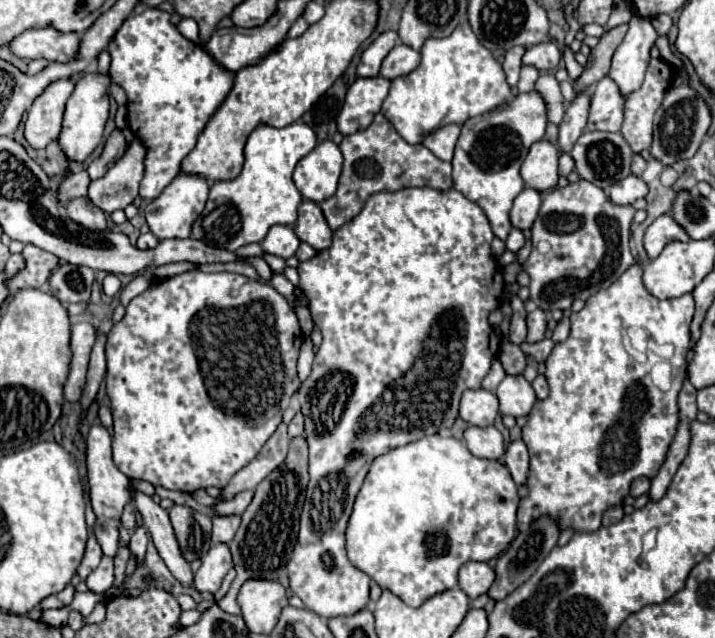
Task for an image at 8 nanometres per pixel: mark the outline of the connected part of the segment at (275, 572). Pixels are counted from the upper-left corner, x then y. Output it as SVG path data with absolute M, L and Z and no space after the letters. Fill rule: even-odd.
M295 437L289 445L289 453L285 461L275 469L269 477L265 477L255 489L255 497L247 511L241 515L241 527L233 541L229 543L233 555L233 567L237 577L229 589L229 593L217 603L223 611L239 615L241 609L237 605L237 593L241 585L249 579L271 579L277 581L285 571L287 561L291 559L293 547L297 543L299 533L299 513L305 501L305 487L309 481L307 473L307 441L303 437Z

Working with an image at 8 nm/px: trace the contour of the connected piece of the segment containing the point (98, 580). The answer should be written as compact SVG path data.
M103 557L99 567L85 579L85 585L93 593L105 593L113 585L113 559Z

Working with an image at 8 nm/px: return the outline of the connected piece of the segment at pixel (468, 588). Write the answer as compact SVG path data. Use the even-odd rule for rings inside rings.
M471 561L459 569L459 587L469 595L469 599L477 599L487 593L495 581L495 571L489 563Z

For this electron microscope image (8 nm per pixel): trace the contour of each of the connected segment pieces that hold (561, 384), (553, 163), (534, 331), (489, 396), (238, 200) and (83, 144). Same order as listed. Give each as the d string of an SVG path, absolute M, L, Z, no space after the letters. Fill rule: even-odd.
M641 265L629 267L611 287L589 297L585 307L579 313L571 315L571 333L567 341L557 343L545 361L545 377L551 389L549 397L533 405L523 427L523 441L531 455L531 471L527 481L529 495L521 499L517 513L517 525L521 531L525 531L529 523L539 515L559 519L561 529L573 527L575 531L597 531L601 527L603 511L613 505L621 505L635 477L645 475L653 479L657 475L679 425L677 395L685 379L689 327L695 313L695 301L691 293L679 299L683 299L683 341L675 341L675 337L671 337L675 333L673 329L681 329L681 323L677 323L677 327L671 327L667 323L665 315L673 313L673 309L667 307L671 301L659 301L645 289L641 281ZM663 341L675 347L671 353L673 359L669 361L673 365L673 377L667 391L659 389L651 379L653 365L657 361L663 361L663 357L659 357L655 351L655 347L659 347L659 343ZM635 353L645 353L649 359L645 363L639 363L635 359Z
M545 139L531 145L529 155L521 167L521 175L527 187L545 191L559 181L559 149Z
M535 309L533 313L529 313L527 315L527 327L529 327L527 341L529 343L541 341L545 337L545 331L547 331L547 315L545 315L545 311Z
M467 389L463 393L459 417L469 425L477 427L493 425L497 415L499 415L499 401L495 393L485 389Z
M303 121L285 127L261 123L245 145L245 163L241 173L229 181L215 181L209 189L209 199L203 213L195 219L191 235L205 245L237 251L249 243L261 243L273 225L293 225L297 207L303 201L293 183L293 169L301 157L317 145L315 131Z
M99 71L85 73L75 83L75 89L67 101L63 129L59 135L59 143L69 159L83 161L99 145L107 117L109 117L109 87L111 87L111 77L105 73L99 73Z

